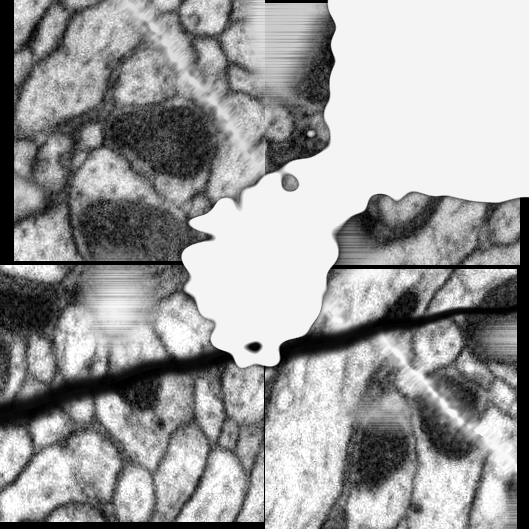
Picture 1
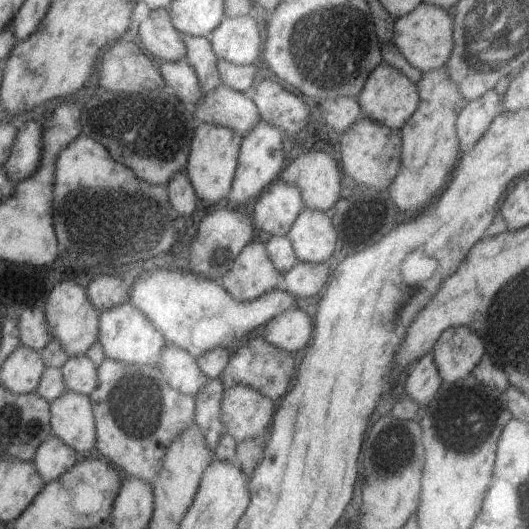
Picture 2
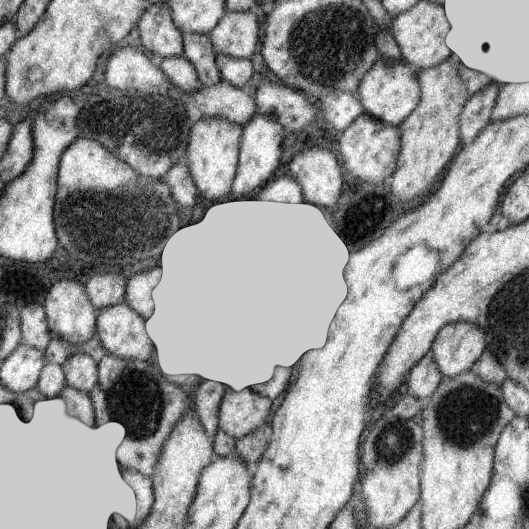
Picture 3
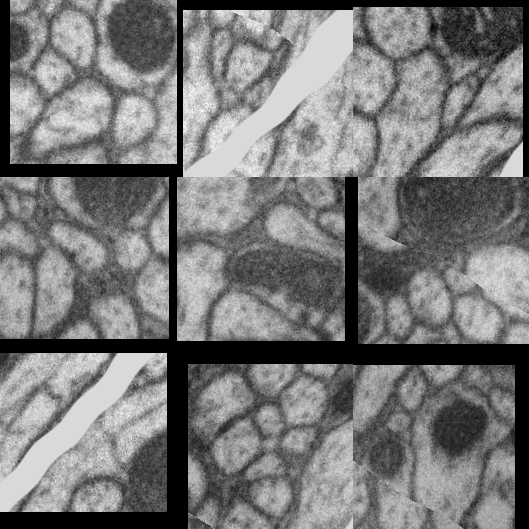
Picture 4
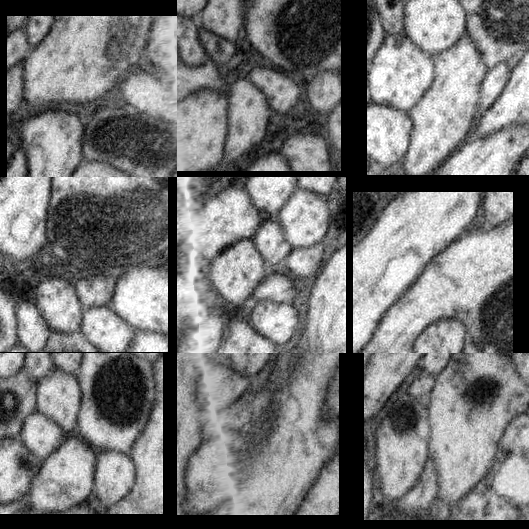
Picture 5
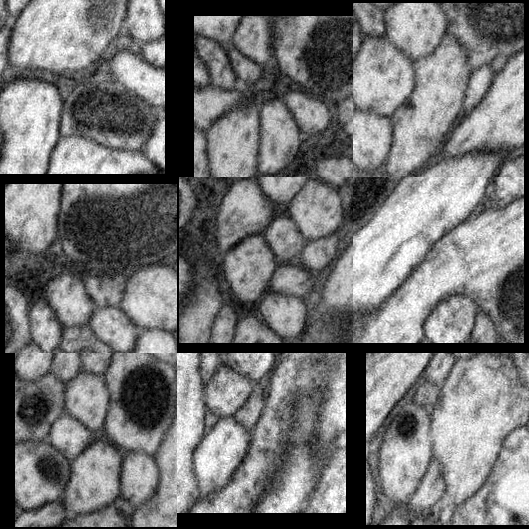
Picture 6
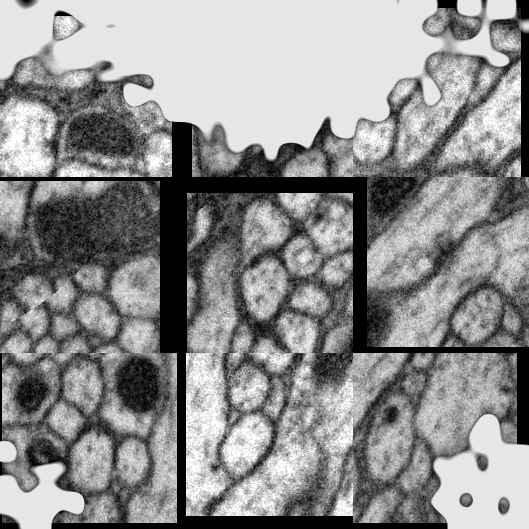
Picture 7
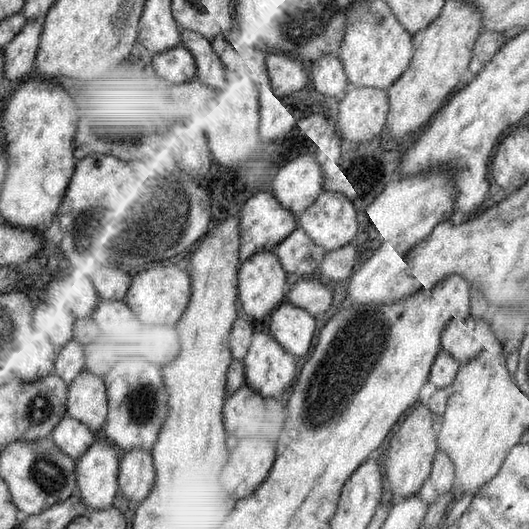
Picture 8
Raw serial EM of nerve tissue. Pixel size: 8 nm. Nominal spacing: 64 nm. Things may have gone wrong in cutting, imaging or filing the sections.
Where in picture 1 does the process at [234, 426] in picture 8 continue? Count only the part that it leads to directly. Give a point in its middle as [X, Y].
[248, 392]

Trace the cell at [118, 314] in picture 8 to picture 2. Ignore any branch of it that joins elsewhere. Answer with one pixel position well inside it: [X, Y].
[128, 338]

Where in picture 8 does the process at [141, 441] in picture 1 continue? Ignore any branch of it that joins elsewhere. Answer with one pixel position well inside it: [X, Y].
[137, 403]

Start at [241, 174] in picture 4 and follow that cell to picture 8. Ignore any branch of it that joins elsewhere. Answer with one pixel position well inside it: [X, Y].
[250, 462]

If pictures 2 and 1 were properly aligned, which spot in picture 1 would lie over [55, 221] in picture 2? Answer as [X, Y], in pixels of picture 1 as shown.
[75, 234]

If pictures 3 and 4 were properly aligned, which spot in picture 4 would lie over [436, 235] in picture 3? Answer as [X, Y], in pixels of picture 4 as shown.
[56, 382]

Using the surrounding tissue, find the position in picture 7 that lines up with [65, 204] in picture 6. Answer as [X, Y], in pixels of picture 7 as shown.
[34, 207]

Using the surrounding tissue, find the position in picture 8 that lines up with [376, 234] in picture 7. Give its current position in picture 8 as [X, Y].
[369, 254]

